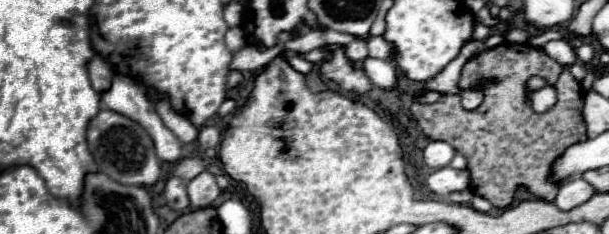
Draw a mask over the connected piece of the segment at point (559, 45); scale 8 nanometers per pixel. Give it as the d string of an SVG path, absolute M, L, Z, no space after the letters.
M564 40L548 42L548 44L544 46L544 52L546 52L548 56L552 56L552 58L554 58L558 64L562 64L562 66L572 66L572 64L576 64L574 48L572 48L568 42L564 42Z

